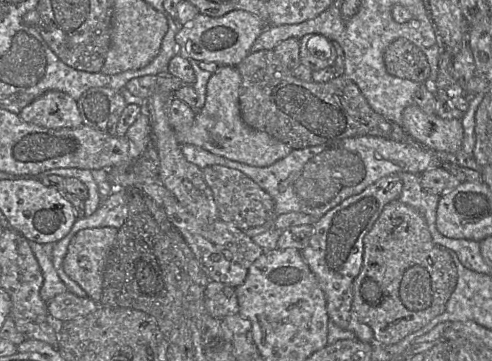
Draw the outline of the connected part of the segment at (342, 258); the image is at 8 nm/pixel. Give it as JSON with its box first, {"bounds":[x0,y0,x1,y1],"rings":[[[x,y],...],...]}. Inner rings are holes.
{"bounds":[301,174,402,343],"rings":[[[397,174],[382,177],[361,193],[351,196],[329,210],[313,225],[313,233],[301,254],[315,275],[326,297],[329,318],[342,329],[351,331],[358,340],[373,343],[372,329],[361,323],[352,311],[352,285],[363,260],[363,239],[372,228],[385,205],[398,200],[402,181]]]}

